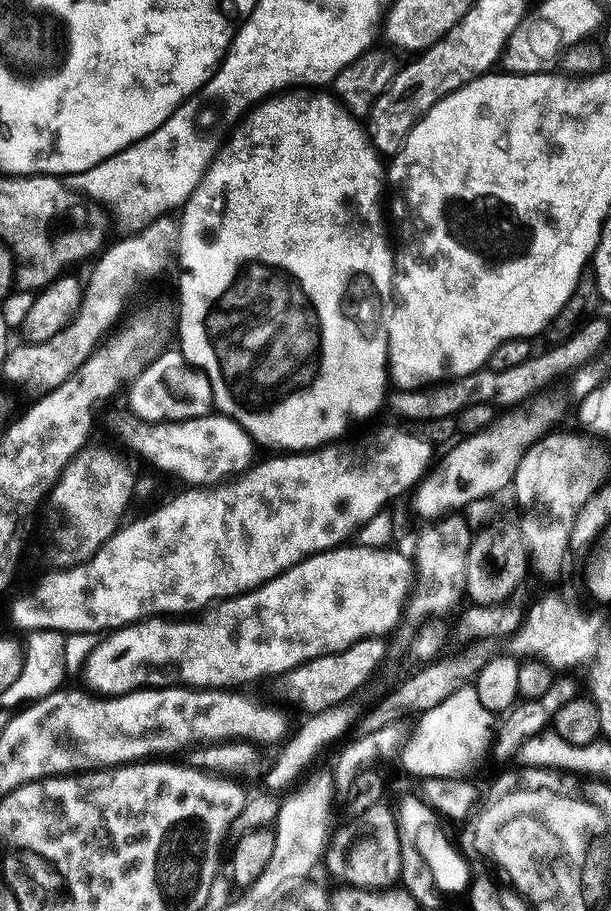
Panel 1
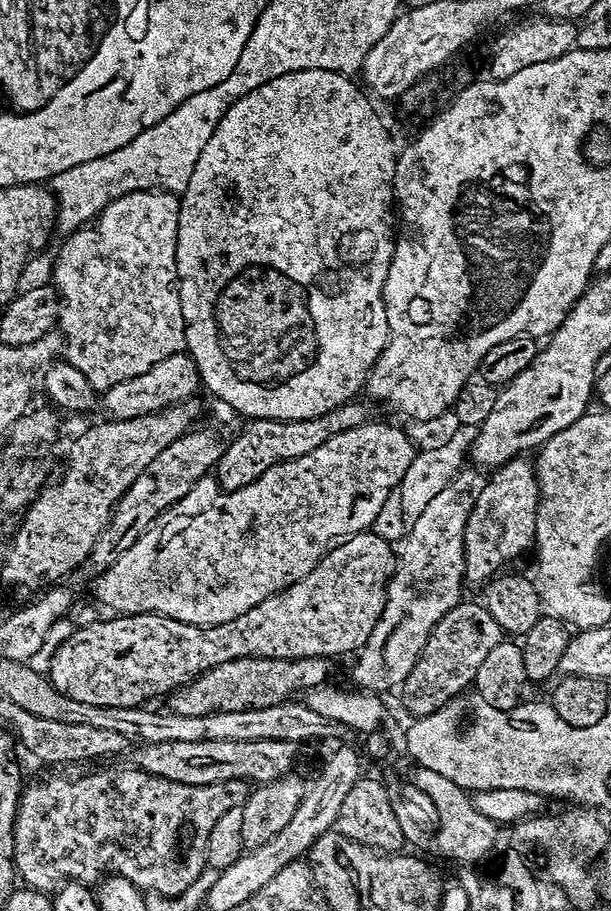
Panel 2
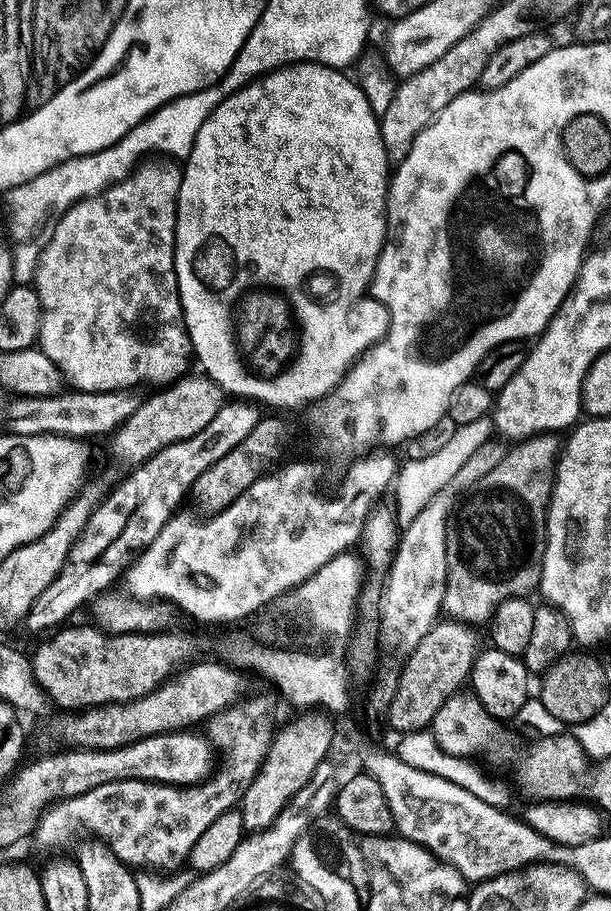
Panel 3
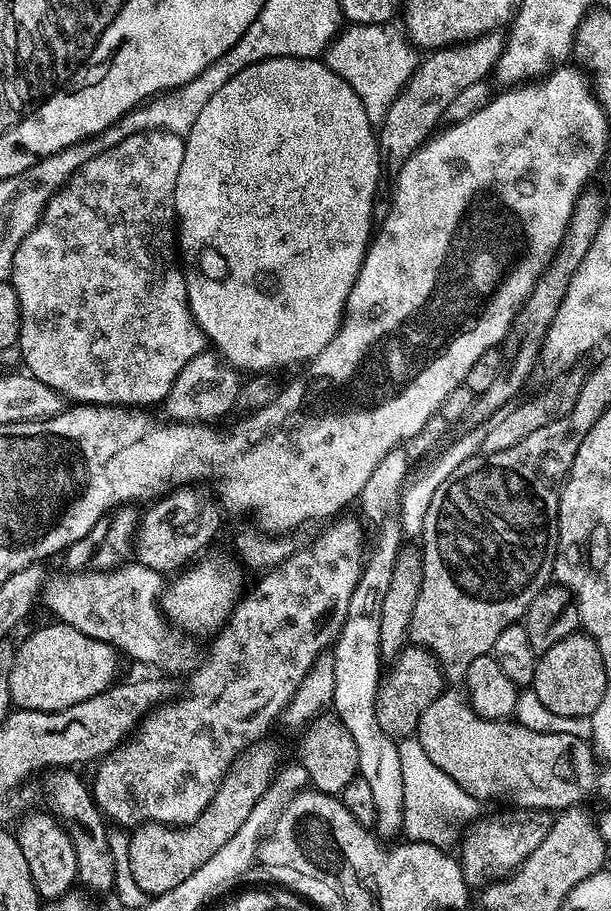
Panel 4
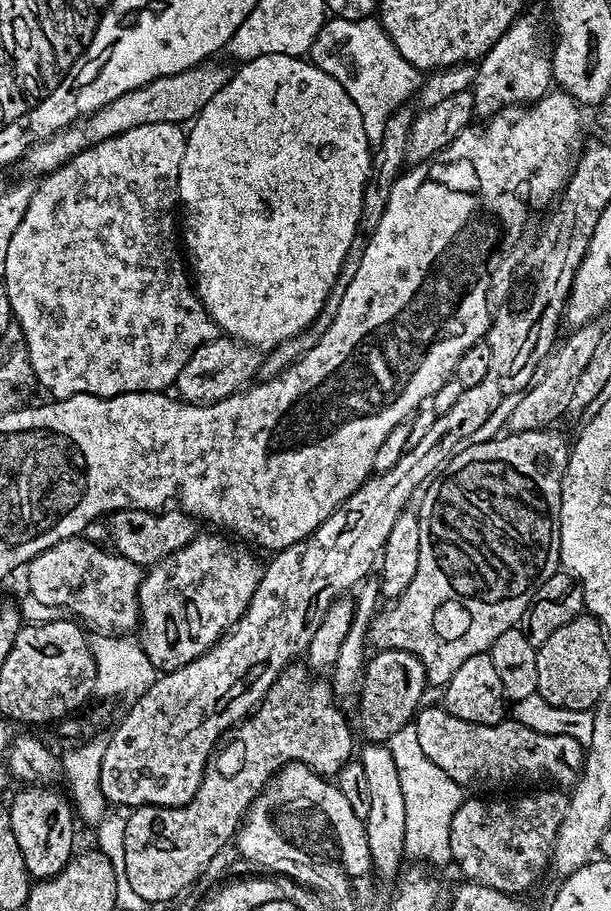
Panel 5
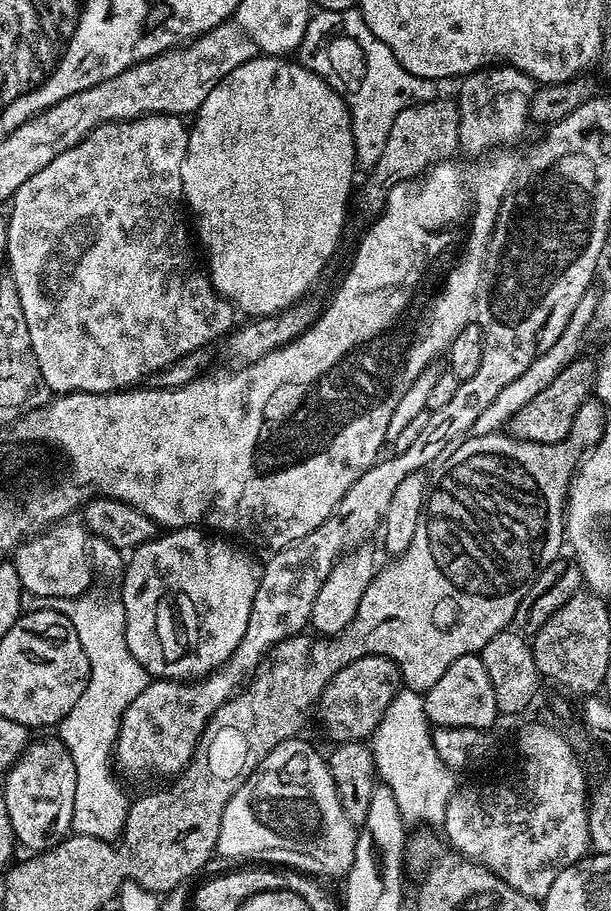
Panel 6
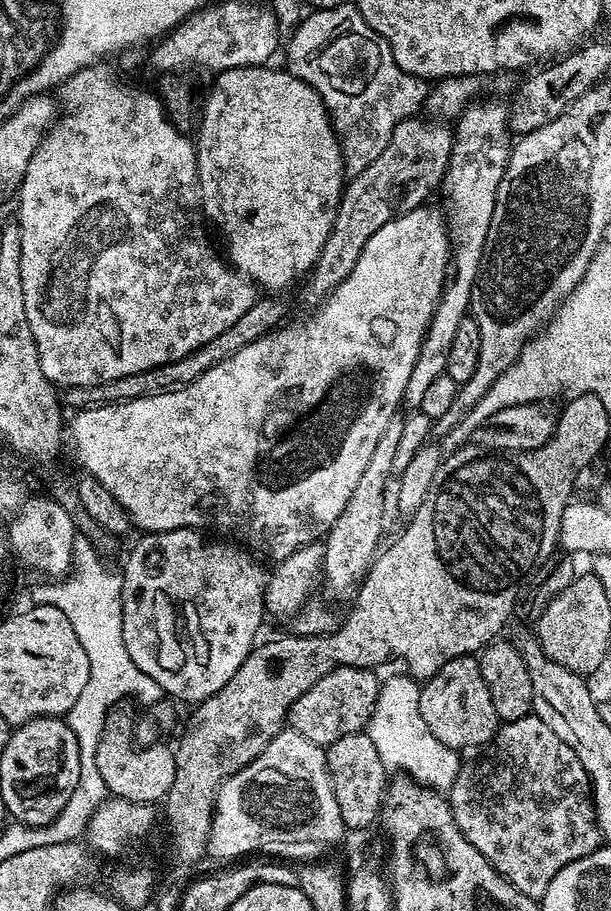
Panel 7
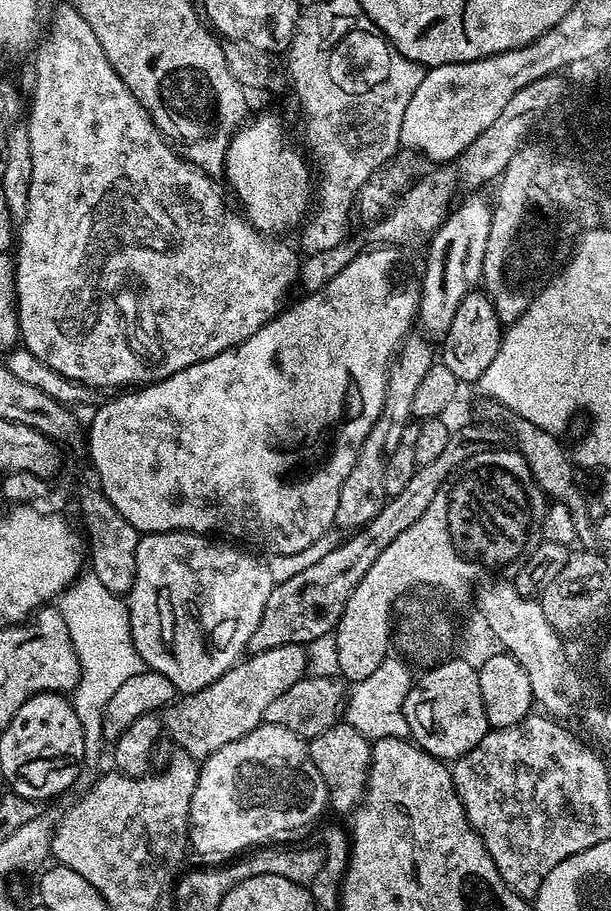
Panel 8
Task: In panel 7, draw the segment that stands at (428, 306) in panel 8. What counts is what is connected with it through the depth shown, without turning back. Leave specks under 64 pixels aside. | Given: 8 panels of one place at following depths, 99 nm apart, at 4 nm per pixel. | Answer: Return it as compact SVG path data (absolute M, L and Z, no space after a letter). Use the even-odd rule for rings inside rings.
M480 98L455 117L450 162L442 181L442 208L449 227L448 238L452 242L450 271L444 280L444 289L430 326L422 338L414 370L410 370L410 382L406 382L402 404L408 410L419 409L427 387L434 382L434 378L447 373L450 345L454 343L458 322L465 320L472 307L472 287L476 285L482 250L486 246L486 234L490 234L490 218L494 218L498 186L502 182L502 174L508 165L508 153L512 151L514 143L508 122L509 111L505 101L503 104L500 100Z

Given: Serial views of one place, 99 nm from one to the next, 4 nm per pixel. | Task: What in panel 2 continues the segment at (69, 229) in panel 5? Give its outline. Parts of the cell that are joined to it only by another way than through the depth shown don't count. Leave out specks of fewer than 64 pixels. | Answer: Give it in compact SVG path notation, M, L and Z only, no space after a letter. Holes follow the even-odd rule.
M147 188L122 194L122 198L103 208L95 220L71 233L60 253L55 253L52 284L62 301L58 328L64 338L63 355L68 363L86 374L86 382L97 393L126 382L126 378L138 378L138 374L146 374L158 362L166 362L166 358L185 351L188 339L176 261L179 221L177 193Z

